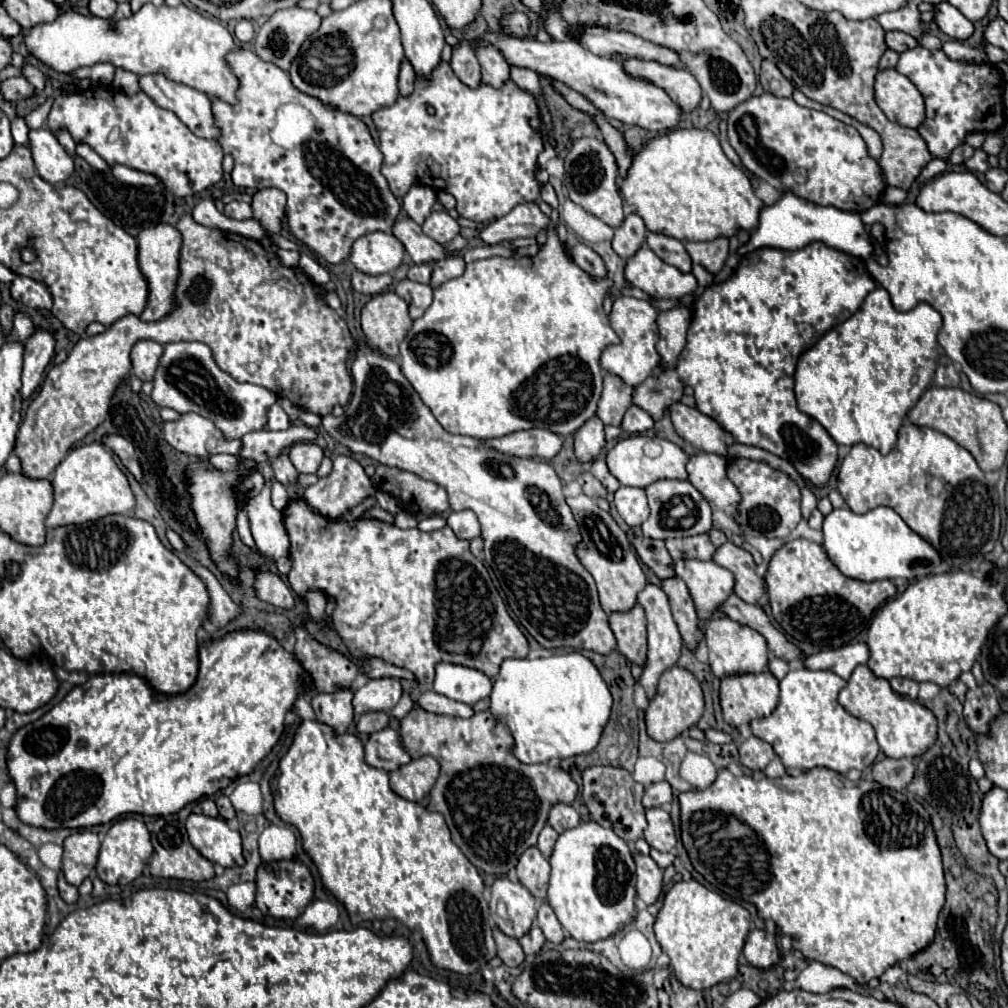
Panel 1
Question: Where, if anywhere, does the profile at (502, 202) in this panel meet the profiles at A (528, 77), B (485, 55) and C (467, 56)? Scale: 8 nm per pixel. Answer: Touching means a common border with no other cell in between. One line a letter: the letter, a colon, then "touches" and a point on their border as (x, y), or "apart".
A: touches (521, 89)
B: touches (494, 86)
C: touches (461, 80)

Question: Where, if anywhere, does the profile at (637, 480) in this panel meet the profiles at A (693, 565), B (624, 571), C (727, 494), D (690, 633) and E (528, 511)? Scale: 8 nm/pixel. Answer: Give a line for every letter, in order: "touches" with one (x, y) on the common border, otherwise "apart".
A: apart
B: apart
C: touches (686, 468)
D: apart
E: apart

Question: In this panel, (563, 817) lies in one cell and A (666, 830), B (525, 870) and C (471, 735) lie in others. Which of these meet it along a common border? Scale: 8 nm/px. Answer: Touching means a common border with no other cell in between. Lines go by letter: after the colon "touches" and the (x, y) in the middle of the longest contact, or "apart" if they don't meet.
A: apart
B: apart
C: touches (554, 804)

